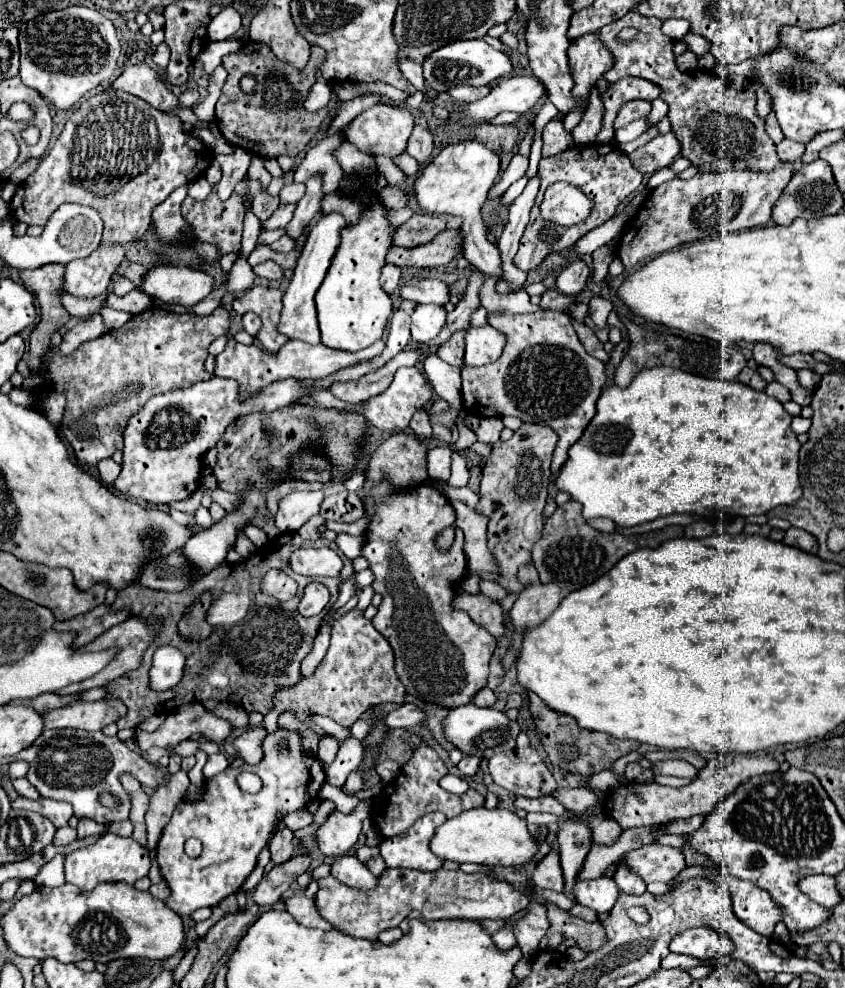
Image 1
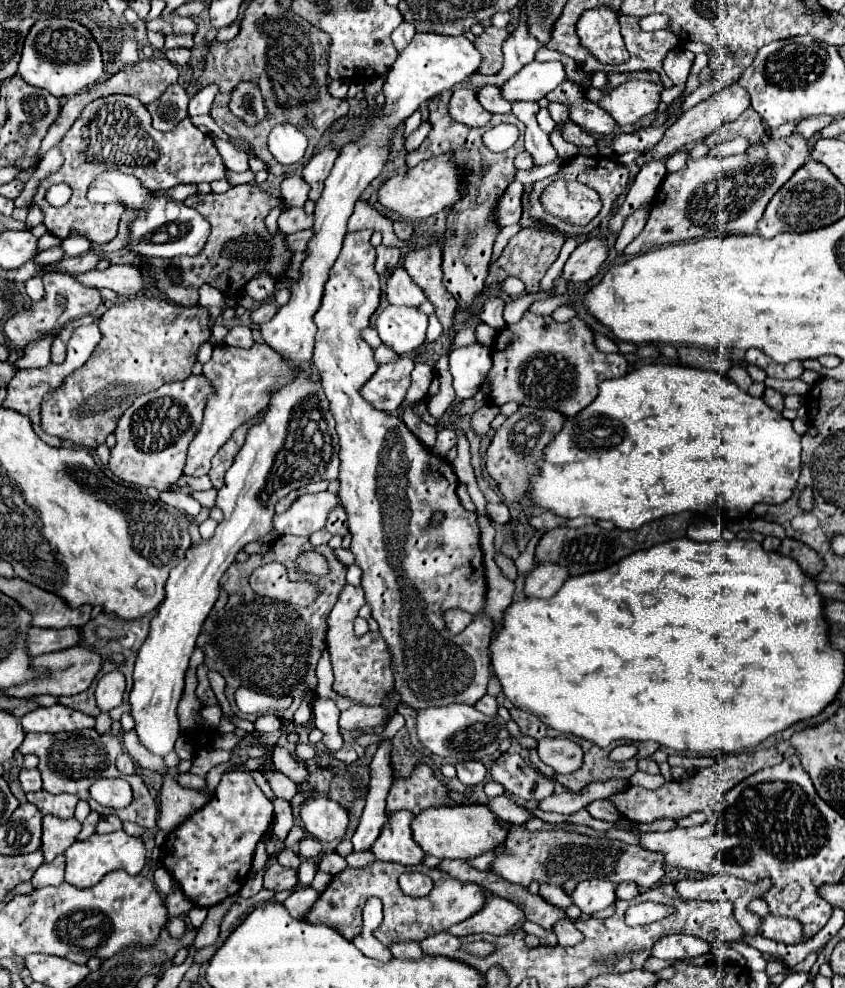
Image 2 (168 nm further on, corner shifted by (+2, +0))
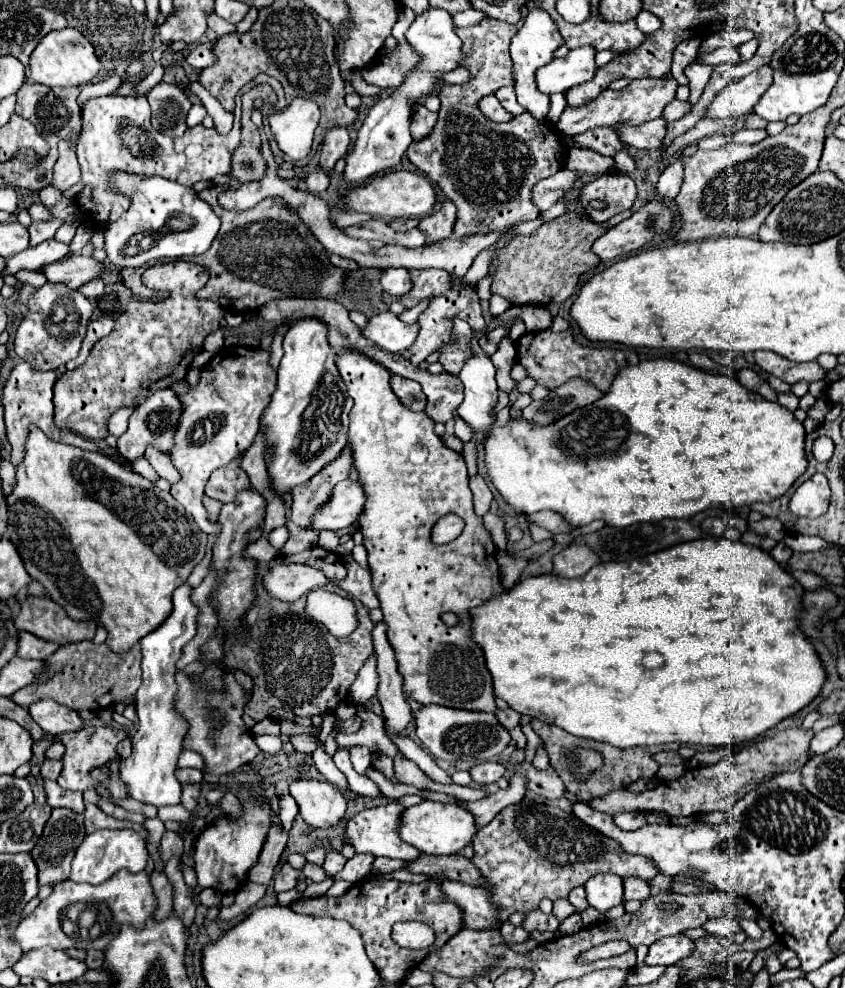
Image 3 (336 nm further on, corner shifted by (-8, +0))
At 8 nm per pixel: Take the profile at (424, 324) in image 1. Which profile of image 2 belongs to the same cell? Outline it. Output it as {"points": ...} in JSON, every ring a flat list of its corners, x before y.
{"points":[[388,305,376,319,376,331,382,345,392,347,398,355,408,355,424,343,428,315,416,307]]}

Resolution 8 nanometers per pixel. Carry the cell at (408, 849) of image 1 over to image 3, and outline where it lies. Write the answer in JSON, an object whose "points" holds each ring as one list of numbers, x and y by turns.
{"points":[[390,801,388,805,372,807,360,811,354,819,348,821,346,837,354,845,356,853,372,853,376,857,390,857,390,859,402,859,402,861,414,861,422,853,418,849,412,849,412,845,404,843,400,839,400,813,404,813,404,805,398,801]]}

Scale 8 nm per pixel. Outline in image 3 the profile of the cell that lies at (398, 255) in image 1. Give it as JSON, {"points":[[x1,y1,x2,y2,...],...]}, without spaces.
{"points":[[560,169,558,173,554,173,548,179,538,181,532,187,532,203,538,207,538,211,546,211,550,209,574,183,574,177,578,173,568,171,568,169]]}

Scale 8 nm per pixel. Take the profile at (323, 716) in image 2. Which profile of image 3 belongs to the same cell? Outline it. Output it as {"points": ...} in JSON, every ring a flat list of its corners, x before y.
{"points":[[354,746,349,750,350,760,357,773,366,776,367,768,371,764,372,753,364,746]]}

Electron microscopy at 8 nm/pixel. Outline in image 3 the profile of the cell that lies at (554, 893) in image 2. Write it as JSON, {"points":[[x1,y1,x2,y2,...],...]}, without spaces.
{"points":[[556,899,552,913,554,913,556,917,560,917,560,919,566,919,566,917,570,917,572,913,576,913,576,907,574,907,568,899]]}

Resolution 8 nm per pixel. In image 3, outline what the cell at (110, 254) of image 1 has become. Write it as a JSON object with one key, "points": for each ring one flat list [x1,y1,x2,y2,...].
{"points":[[48,281,28,301,28,313,24,315,16,331,14,351,34,369,56,371,58,367,66,365,66,361,78,355,90,317,92,317,92,303,88,297,84,297,80,291,68,289,66,285]]}

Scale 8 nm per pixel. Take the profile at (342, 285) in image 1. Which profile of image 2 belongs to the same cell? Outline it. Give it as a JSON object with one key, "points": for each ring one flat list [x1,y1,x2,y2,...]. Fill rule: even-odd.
{"points":[[358,231,344,237,342,251,326,281,322,305,314,317,318,325,314,365,322,377,322,387,330,401,330,411,334,413,336,431,340,437,338,497,348,513,348,529,352,535,350,551,354,553,356,565,362,569,360,585,364,589,366,603,370,605,372,617,380,625,380,633,388,643,394,689,400,693,402,701,412,709,440,707,450,703,476,705,476,701,486,695,486,683,490,679,486,641,494,629,492,619,484,615,488,587,476,515,466,511,456,495,458,477,452,465,422,445,400,417,376,409,360,395,364,383,378,369,372,347,360,337,360,331,370,325,370,317,380,303,380,277,374,271,374,247,368,243,370,235,370,231],[436,511,442,511,446,519,442,521,440,529,428,529,428,521],[454,607,472,613,472,623,460,635,450,635,442,621,442,613]]}

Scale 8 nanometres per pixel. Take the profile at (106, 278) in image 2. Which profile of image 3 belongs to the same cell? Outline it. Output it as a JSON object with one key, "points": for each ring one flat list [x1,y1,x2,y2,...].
{"points":[[70,255,64,261,44,265,44,275,52,283,66,283,70,289,80,289,94,279,102,279,104,263,96,261,94,257]]}

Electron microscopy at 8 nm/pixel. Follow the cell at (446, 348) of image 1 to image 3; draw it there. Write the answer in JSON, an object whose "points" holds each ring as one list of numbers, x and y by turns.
{"points":[[444,201,438,211,424,217,418,223,418,229,426,235,426,245,440,243,452,237,452,229,456,223,456,207,450,201]]}

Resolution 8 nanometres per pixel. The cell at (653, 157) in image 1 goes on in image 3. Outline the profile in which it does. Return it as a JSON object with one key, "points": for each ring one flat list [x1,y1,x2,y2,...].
{"points":[[764,65,746,75,742,81,724,87,708,105,704,119,738,119,750,115,756,107,756,101,760,101,770,85,772,69]]}

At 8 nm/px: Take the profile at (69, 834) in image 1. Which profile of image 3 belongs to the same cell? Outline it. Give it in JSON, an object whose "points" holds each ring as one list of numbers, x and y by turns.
{"points":[[52,809,52,815,50,815,46,827,44,827,44,833,30,853,36,861,36,865,38,865,40,885,46,885,46,883,54,885,54,883,68,879,74,853,76,853,78,845,82,843,84,835,86,835,82,821,84,821,84,815,80,815,80,813,74,813,74,811,68,811,68,809]]}

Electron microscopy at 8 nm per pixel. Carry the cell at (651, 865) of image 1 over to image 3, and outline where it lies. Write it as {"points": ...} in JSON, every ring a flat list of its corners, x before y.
{"points":[[514,803,502,809,486,827,482,827,476,833,476,839,472,841,472,845,476,851,472,863,482,871,486,879,484,887,492,891,492,901,500,907,500,921,506,921,516,911,526,913,536,909,544,897,552,901,560,897,568,897,568,893,574,887,584,885,590,877,598,873,614,873,622,879,640,877,646,883,650,883,660,873,656,865,652,865,652,861,648,861,646,857,624,853,620,845,616,845,616,841,588,827,586,823,576,819,572,813,566,813,558,807,548,807,544,803,538,803,532,807,526,807,524,803]]}

